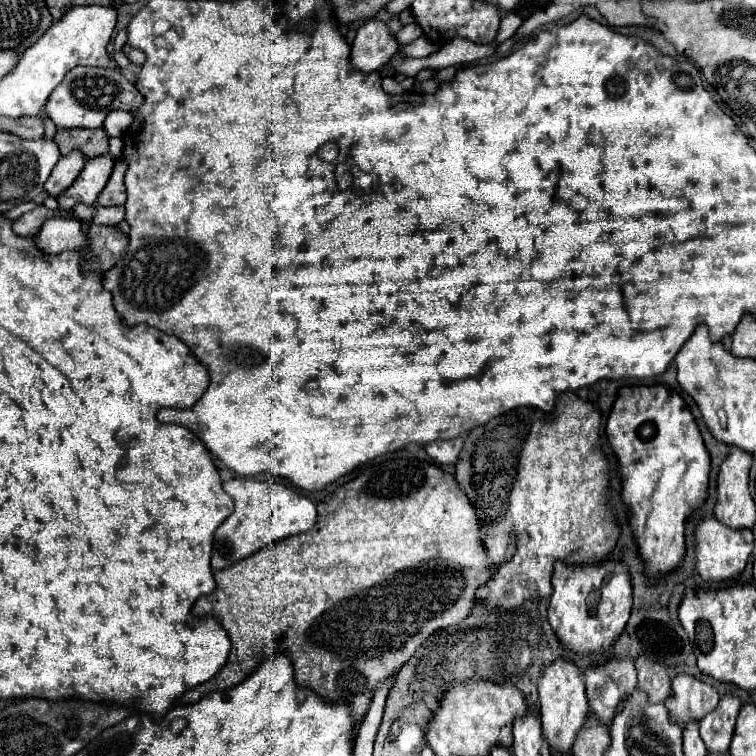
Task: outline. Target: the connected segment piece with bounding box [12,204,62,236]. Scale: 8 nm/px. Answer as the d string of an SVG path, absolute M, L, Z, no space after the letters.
M38 204L34 210L30 210L30 212L14 220L12 228L19 236L34 236L34 234L40 232L44 220L56 218L56 216L60 216L60 214L62 214L60 208L58 208L58 210L50 210L50 208L46 208L44 204Z

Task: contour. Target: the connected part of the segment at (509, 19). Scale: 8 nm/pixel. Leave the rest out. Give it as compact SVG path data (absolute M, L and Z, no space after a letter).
M507 13L506 16L501 20L498 34L494 39L493 44L500 45L505 40L513 37L518 28L521 26L523 20L520 16L515 13Z

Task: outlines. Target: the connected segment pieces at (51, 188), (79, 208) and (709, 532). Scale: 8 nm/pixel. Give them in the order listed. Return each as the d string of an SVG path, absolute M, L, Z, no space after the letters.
M72 150L68 156L62 156L58 160L58 164L54 166L50 178L46 180L44 190L52 196L62 194L62 190L66 190L76 180L76 176L84 168L84 164L86 164L86 158L78 150Z
M76 204L70 212L72 212L72 216L74 216L76 220L80 220L80 222L92 222L96 210L94 210L92 206L86 206L86 204Z
M714 516L702 518L694 530L694 548L696 548L696 570L704 578L706 584L716 586L726 582L728 578L736 578L752 552L752 544L746 542L744 536L752 536L752 530L748 528L730 528L716 520Z

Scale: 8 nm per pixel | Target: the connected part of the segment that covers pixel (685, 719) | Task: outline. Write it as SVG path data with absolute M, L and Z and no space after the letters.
M680 672L672 680L672 692L666 698L666 708L674 722L688 724L690 720L702 720L720 700L718 690L686 672Z

